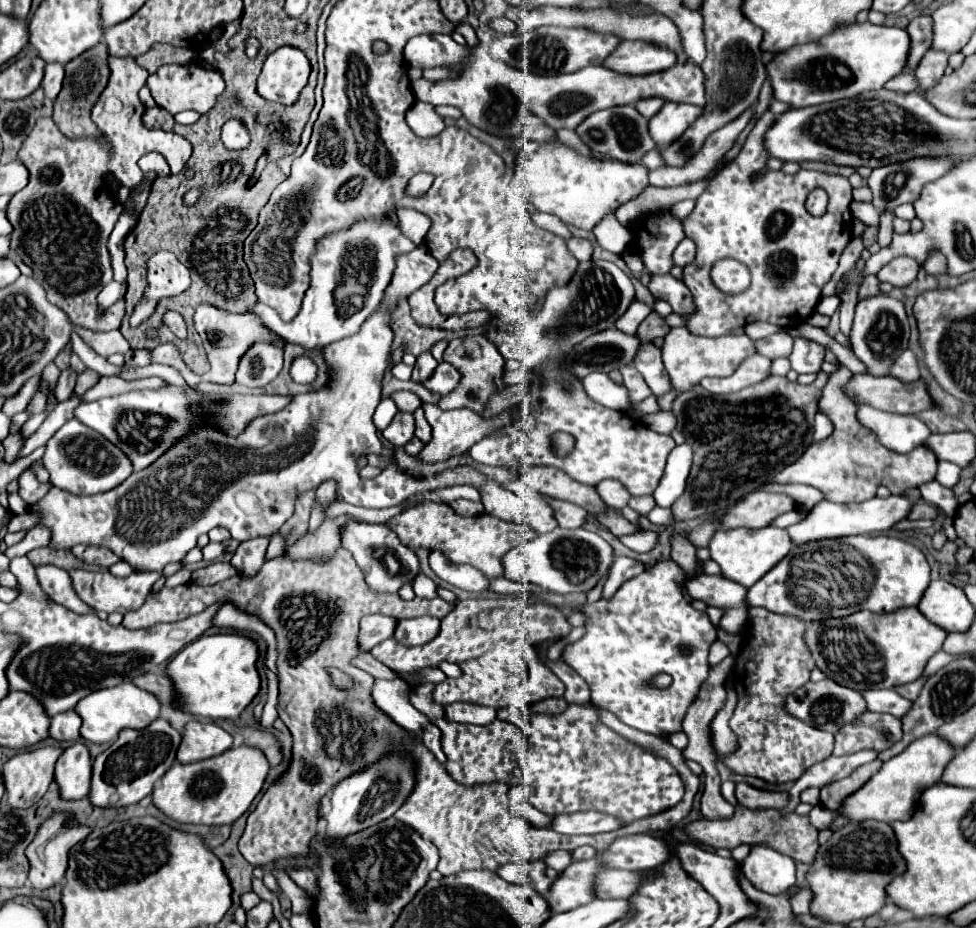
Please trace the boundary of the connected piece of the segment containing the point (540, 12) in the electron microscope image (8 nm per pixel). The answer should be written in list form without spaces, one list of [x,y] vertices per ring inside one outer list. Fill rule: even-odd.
[[[539,7],[539,9],[533,9],[533,11],[521,11],[519,13],[521,19],[531,19],[531,25],[533,27],[541,27],[541,25],[563,25],[563,27],[589,27],[589,29],[595,29],[599,33],[609,33],[609,35],[617,35],[617,37],[623,37],[623,39],[645,39],[645,41],[655,41],[655,43],[661,43],[669,49],[673,49],[677,53],[677,59],[679,63],[685,63],[687,57],[681,49],[681,43],[679,43],[679,31],[675,27],[675,23],[665,17],[665,15],[659,15],[659,13],[653,13],[653,15],[643,15],[643,17],[631,17],[631,15],[625,15],[625,13],[617,13],[617,11],[611,11],[611,9],[593,9],[593,11],[577,11],[577,9],[561,9],[561,7]]]

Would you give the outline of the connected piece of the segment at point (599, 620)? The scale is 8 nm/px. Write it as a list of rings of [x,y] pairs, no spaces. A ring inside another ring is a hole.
[[[671,559],[657,561],[651,569],[645,569],[641,575],[629,579],[615,595],[613,599],[605,601],[599,599],[593,605],[581,605],[579,611],[589,617],[585,629],[587,635],[567,645],[563,651],[563,659],[567,665],[571,665],[589,685],[591,689],[591,701],[605,711],[611,711],[619,721],[623,721],[629,727],[635,727],[639,731],[661,735],[661,733],[675,733],[681,731],[681,719],[685,717],[687,707],[697,697],[701,683],[709,675],[709,647],[717,641],[717,629],[709,621],[705,611],[697,611],[691,607],[691,603],[683,595],[683,581],[687,579],[687,573]],[[689,645],[691,653],[681,655],[681,647]],[[659,673],[667,673],[673,677],[673,683],[665,689],[653,687],[653,677]]]

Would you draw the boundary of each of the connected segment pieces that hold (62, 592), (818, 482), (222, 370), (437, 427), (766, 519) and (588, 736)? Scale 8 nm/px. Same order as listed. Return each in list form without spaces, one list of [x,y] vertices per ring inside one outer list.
[[[39,565],[35,567],[35,575],[39,585],[43,585],[43,591],[59,605],[75,611],[75,613],[93,613],[83,601],[79,601],[77,593],[73,591],[71,577],[65,569],[59,569],[55,565]]]
[[[843,369],[833,371],[819,401],[819,411],[825,413],[835,425],[831,437],[821,443],[813,443],[793,465],[787,465],[787,469],[771,477],[769,483],[803,483],[819,489],[827,497],[827,501],[863,503],[875,497],[879,485],[885,485],[895,495],[903,495],[907,489],[919,487],[935,479],[937,457],[927,447],[921,445],[907,455],[893,453],[879,445],[877,437],[857,421],[855,403],[843,393],[843,377],[847,377]]]
[[[199,305],[197,313],[197,331],[203,339],[203,345],[205,345],[205,351],[207,351],[207,359],[211,363],[211,369],[209,373],[205,375],[195,375],[195,373],[181,373],[185,383],[195,387],[199,385],[199,381],[211,381],[211,383],[225,383],[225,385],[231,385],[235,383],[235,373],[237,373],[237,365],[239,365],[239,359],[241,355],[249,349],[251,343],[259,341],[259,339],[269,339],[273,341],[277,347],[283,347],[285,343],[277,337],[273,337],[267,329],[263,329],[263,323],[257,315],[253,313],[225,313],[221,309],[215,309],[211,305]]]
[[[425,403],[423,405],[423,411],[425,411],[425,417],[427,421],[431,423],[433,427],[433,439],[421,449],[421,453],[417,455],[417,459],[421,463],[437,463],[437,461],[447,461],[449,457],[453,455],[461,455],[461,453],[467,453],[471,449],[471,445],[475,445],[477,441],[481,441],[483,437],[491,435],[493,431],[497,431],[499,427],[507,425],[509,421],[515,419],[515,409],[509,409],[509,411],[503,411],[501,415],[493,417],[493,419],[483,419],[479,417],[477,413],[471,413],[471,409],[453,409],[453,411],[443,411],[439,409],[437,405],[431,405],[431,403]]]
[[[753,491],[725,513],[719,529],[767,527],[775,517],[779,517],[787,511],[793,511],[793,509],[795,509],[795,501],[785,493]]]
[[[571,703],[553,719],[545,719],[545,715],[531,715],[531,719],[525,719],[517,707],[508,706],[497,710],[497,718],[521,727],[527,739],[527,751],[523,759],[517,759],[523,783],[507,792],[509,807],[501,810],[499,824],[507,825],[505,821],[509,821],[509,817],[523,819],[517,811],[523,803],[553,817],[605,811],[631,823],[667,811],[683,799],[683,781],[677,769],[649,749],[613,733],[599,721],[593,703]]]

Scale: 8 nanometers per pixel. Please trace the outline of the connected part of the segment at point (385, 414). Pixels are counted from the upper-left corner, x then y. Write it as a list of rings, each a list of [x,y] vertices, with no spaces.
[[[381,401],[373,415],[373,423],[375,423],[377,431],[383,431],[393,421],[395,415],[397,415],[397,405],[393,401]]]

